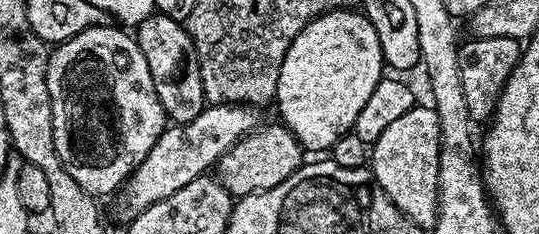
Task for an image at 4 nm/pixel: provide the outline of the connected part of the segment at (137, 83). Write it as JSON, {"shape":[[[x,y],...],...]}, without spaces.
{"shape":[[[113,25],[110,27],[91,27],[78,33],[78,37],[70,37],[70,41],[55,44],[48,57],[48,88],[54,113],[54,149],[62,161],[66,173],[70,173],[70,177],[74,177],[74,181],[78,181],[78,185],[82,185],[82,189],[86,189],[97,197],[108,194],[111,196],[113,193],[119,192],[124,180],[148,156],[150,149],[154,149],[154,141],[158,141],[158,137],[164,132],[166,126],[166,116],[158,101],[158,93],[154,89],[154,77],[150,77],[146,57],[142,57],[142,49],[138,49],[135,38],[127,30]]]}

